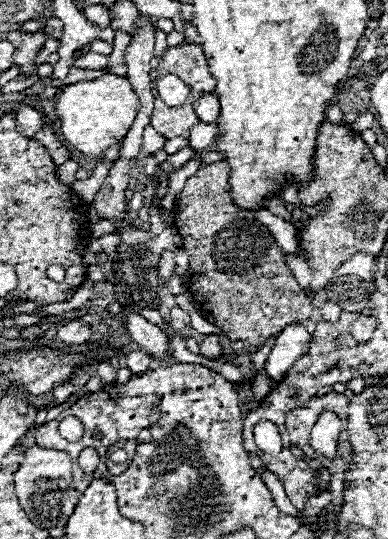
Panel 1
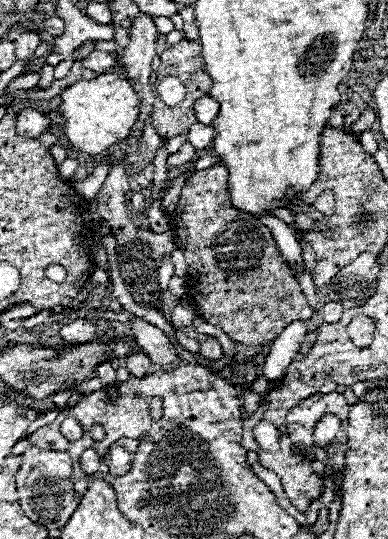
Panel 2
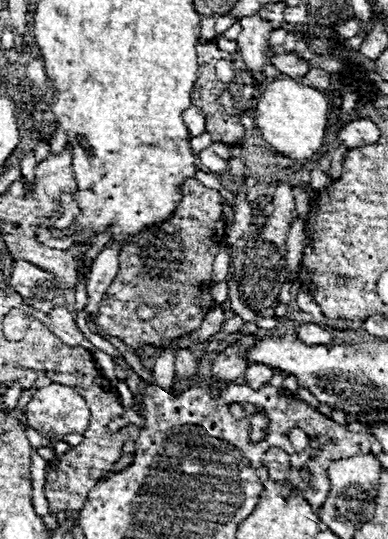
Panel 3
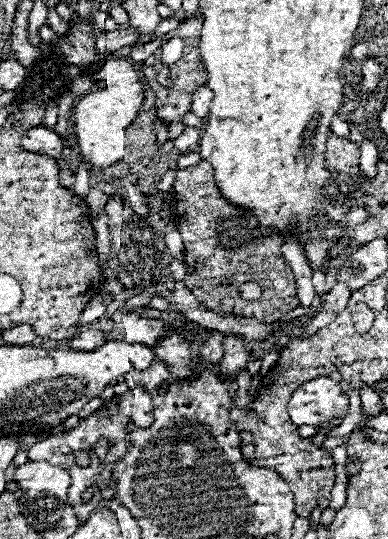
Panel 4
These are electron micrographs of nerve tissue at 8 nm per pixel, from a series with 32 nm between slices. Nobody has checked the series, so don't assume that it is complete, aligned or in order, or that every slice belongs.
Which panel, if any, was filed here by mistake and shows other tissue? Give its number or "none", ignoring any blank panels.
none

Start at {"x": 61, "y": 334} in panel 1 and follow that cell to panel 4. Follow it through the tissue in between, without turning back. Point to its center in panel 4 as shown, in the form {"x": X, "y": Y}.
{"x": 89, "y": 340}

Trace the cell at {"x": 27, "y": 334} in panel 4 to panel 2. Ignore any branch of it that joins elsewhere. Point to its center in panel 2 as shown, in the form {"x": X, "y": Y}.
{"x": 12, "y": 320}

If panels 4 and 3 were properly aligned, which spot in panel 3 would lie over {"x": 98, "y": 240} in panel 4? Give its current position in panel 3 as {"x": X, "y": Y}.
{"x": 300, "y": 233}

